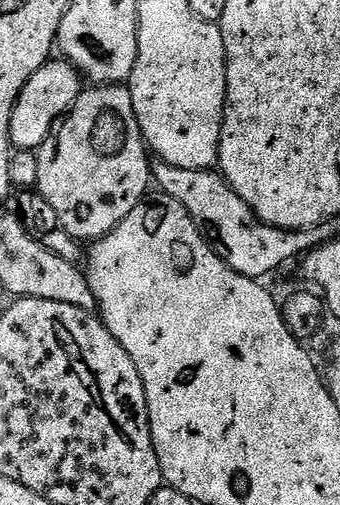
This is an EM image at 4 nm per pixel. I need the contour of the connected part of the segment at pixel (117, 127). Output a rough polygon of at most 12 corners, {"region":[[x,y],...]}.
{"region":[[125,84],[86,87],[36,153],[36,191],[78,242],[146,199]]}

